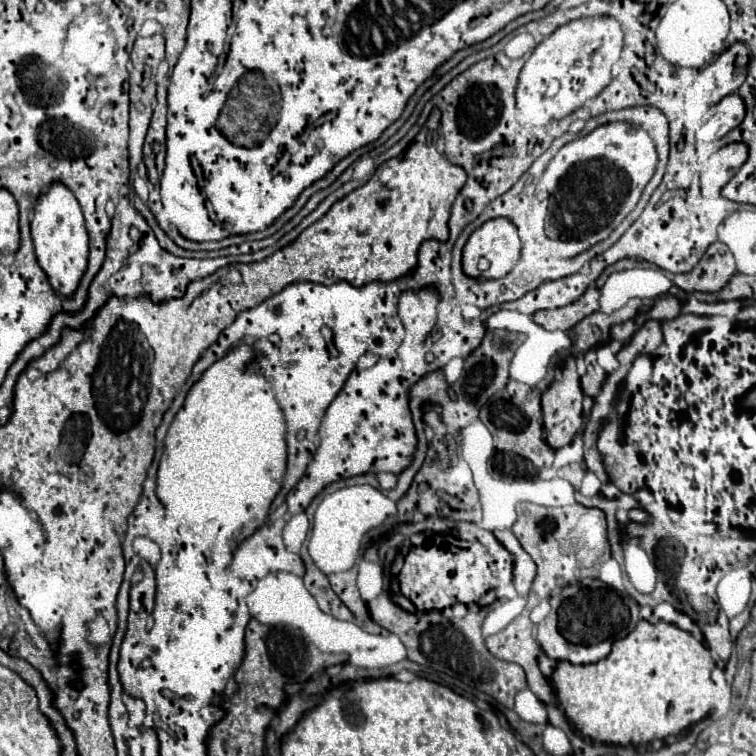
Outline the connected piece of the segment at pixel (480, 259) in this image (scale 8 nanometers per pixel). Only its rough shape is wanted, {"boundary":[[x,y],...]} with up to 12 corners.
{"boundary":[[507,218],[479,226],[463,248],[467,276],[503,278],[521,258]]}

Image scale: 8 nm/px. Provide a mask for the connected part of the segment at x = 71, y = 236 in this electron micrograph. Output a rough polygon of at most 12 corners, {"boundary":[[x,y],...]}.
{"boundary":[[65,184],[31,220],[39,266],[61,296],[87,268],[87,228]]}

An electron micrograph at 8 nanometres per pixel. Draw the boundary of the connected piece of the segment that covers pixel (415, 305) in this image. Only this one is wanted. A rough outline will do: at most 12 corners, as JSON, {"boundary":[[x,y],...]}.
{"boundary":[[433,286],[405,290],[399,316],[405,344],[423,342],[437,320]]}

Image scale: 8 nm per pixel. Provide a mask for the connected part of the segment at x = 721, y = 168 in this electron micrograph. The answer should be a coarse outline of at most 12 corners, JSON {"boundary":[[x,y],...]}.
{"boundary":[[733,142],[701,168],[703,196],[721,188],[747,162],[749,148]]}

